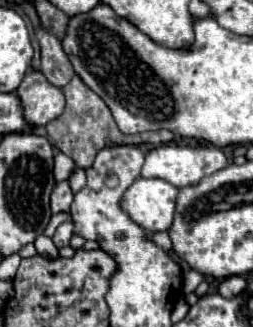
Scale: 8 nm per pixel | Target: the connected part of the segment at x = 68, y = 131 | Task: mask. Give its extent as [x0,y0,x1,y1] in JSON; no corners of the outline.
[47,75,173,169]

